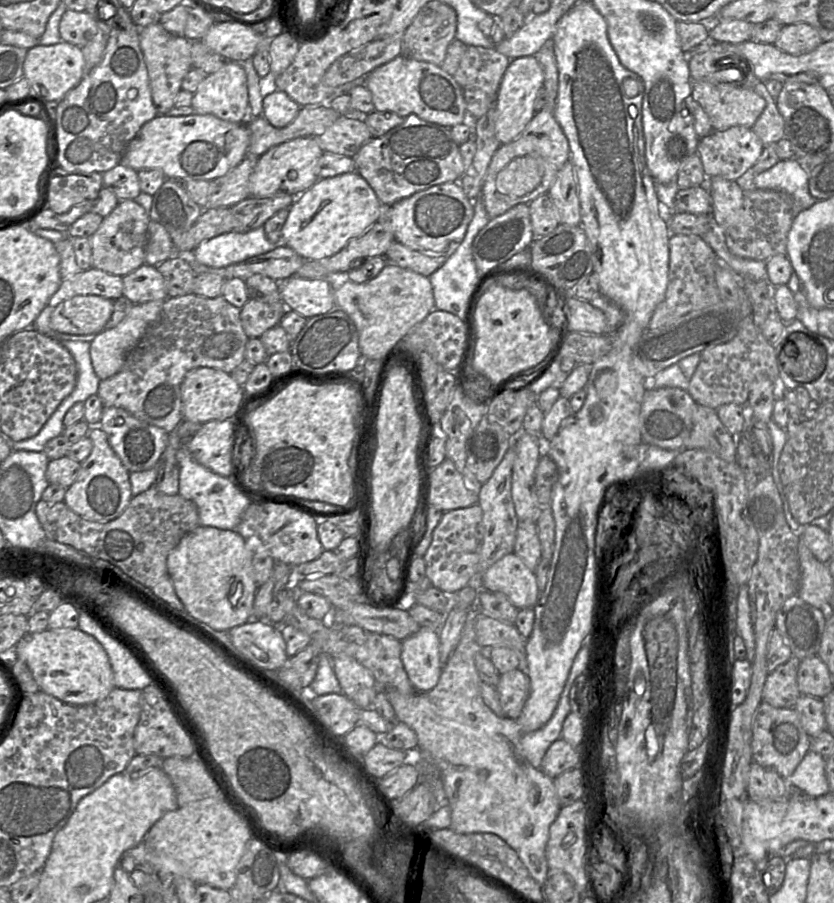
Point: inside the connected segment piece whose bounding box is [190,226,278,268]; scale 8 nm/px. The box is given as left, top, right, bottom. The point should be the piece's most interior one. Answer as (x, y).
(233, 247)

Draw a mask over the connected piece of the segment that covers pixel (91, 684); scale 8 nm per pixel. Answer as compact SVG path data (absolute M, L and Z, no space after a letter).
M78 628L27 633L15 646L14 654L27 664L40 691L66 704L94 704L103 700L115 688L105 650L94 637Z

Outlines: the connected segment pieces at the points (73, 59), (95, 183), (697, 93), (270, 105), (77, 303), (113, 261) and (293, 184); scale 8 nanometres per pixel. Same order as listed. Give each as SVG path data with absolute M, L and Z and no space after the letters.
M61 41L54 45L37 44L27 50L23 65L24 77L31 91L46 101L60 101L71 89L76 87L85 75L85 59L81 47Z
M61 167L53 174L50 181L49 209L58 214L66 213L76 205L94 199L103 187L103 173L68 171Z
M696 81L692 83L692 98L709 116L713 130L724 131L734 126L751 128L763 112L766 102L753 89L730 82Z
M267 88L263 98L262 116L275 128L289 125L300 111L300 106L285 92Z
M76 295L59 303L50 316L50 327L60 333L100 333L114 310L114 300L97 295Z
M122 200L104 217L98 230L90 237L92 267L118 276L125 276L146 263L146 244L150 214L135 200Z
M299 137L270 148L258 158L249 177L250 197L265 198L278 193L298 197L319 180L316 167L323 153L313 137Z

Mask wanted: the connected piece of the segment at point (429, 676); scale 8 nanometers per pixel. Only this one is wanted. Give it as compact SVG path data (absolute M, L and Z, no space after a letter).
M420 627L415 634L402 641L401 660L416 691L430 692L438 684L444 667L440 657L439 634L429 628Z

